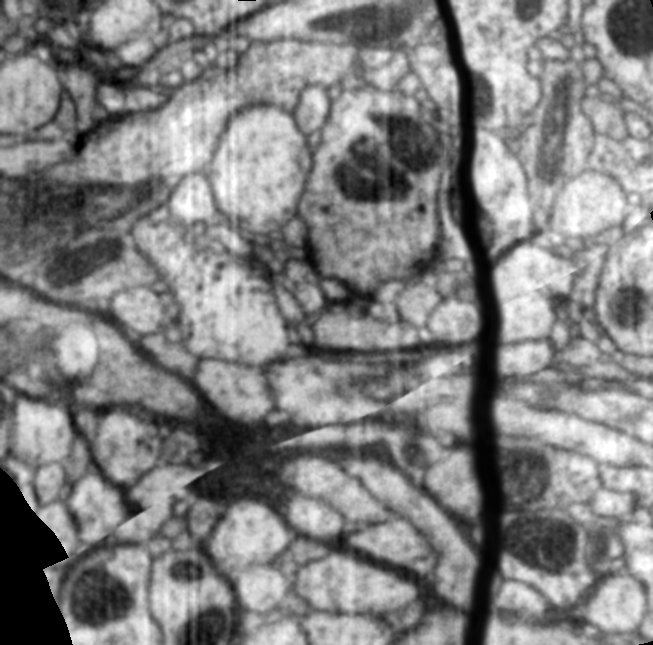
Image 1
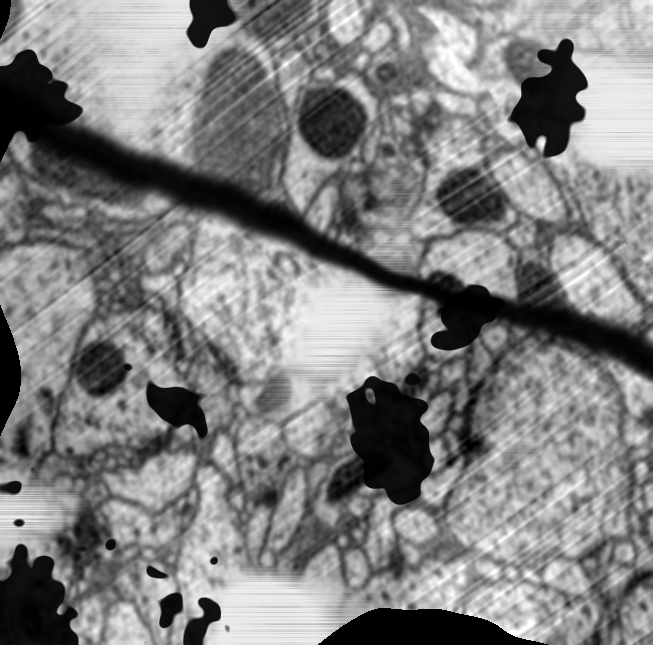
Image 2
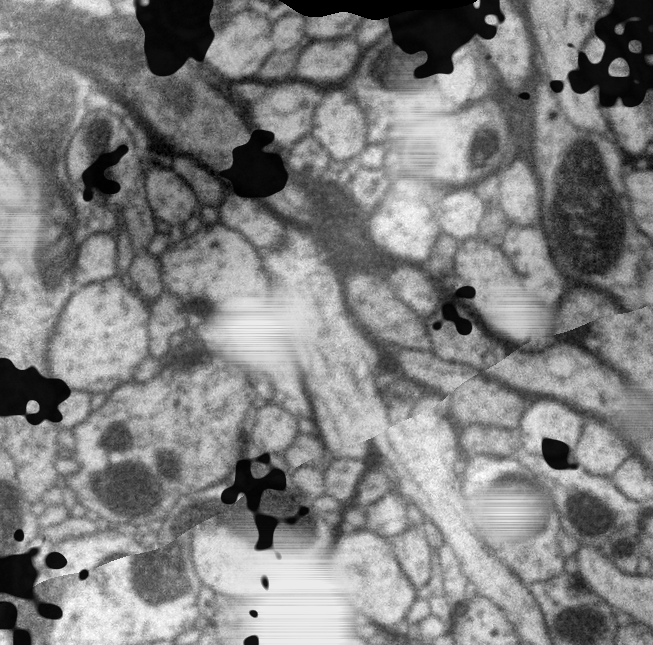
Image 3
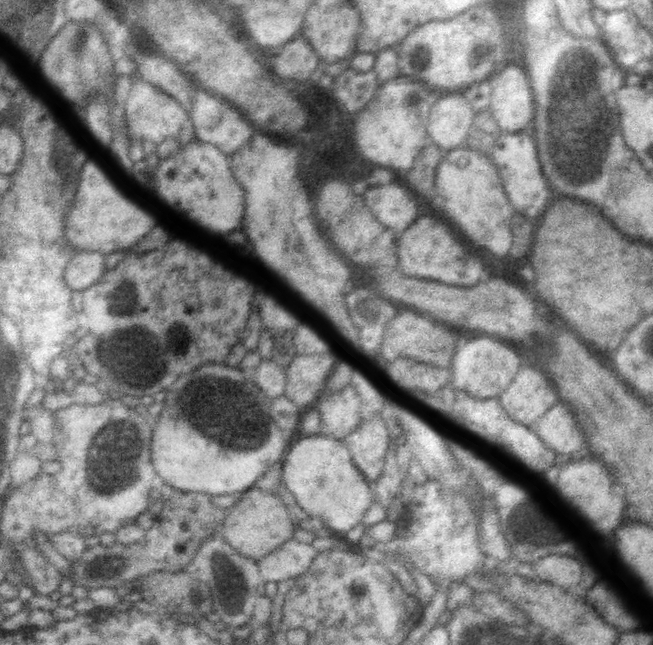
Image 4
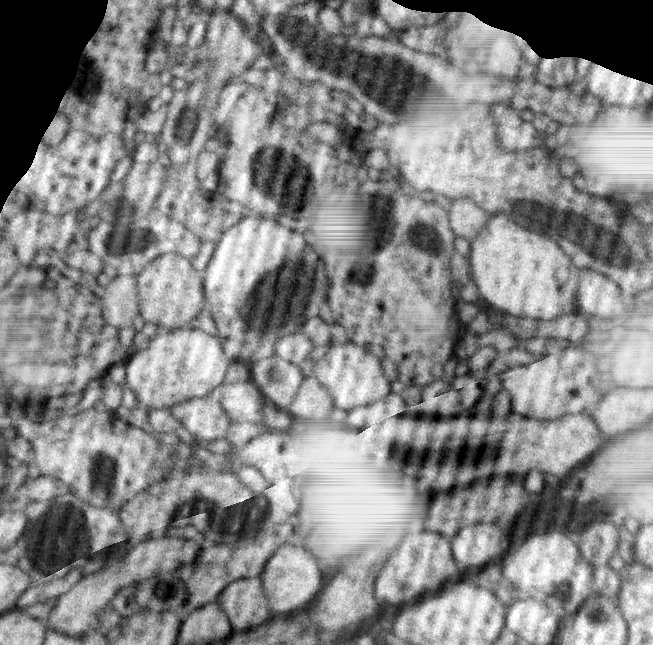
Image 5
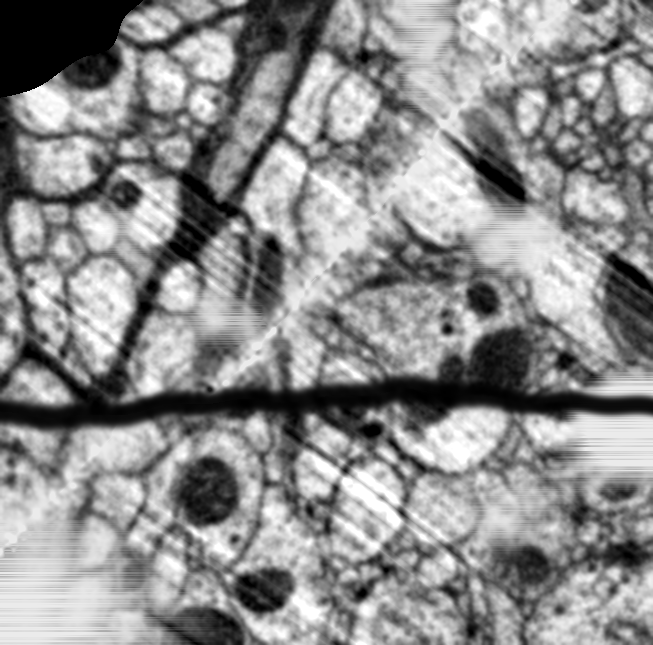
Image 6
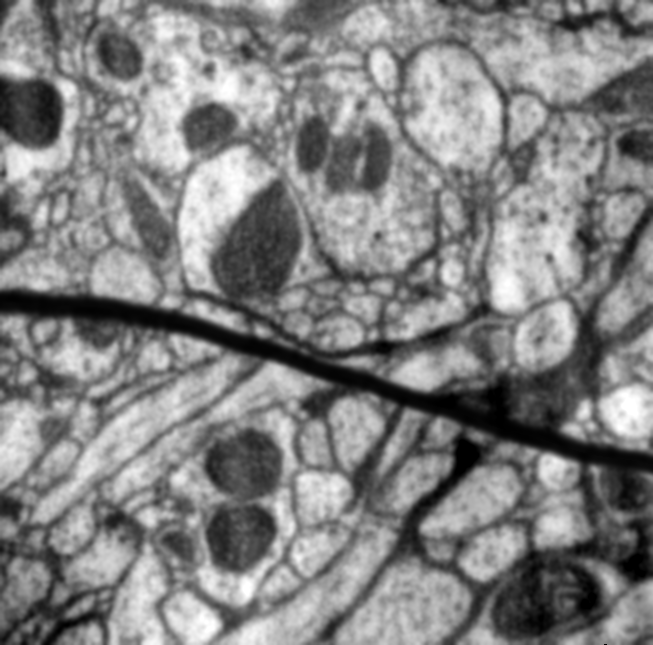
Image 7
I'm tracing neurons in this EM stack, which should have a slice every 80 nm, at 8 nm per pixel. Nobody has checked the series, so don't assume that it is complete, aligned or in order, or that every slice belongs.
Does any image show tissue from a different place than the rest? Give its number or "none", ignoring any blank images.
2

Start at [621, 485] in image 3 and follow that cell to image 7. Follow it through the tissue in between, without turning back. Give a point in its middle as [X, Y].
[282, 583]

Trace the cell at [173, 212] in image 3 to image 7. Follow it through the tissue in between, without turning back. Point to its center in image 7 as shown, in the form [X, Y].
[623, 213]

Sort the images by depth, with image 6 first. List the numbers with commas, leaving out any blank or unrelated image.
6, 5, 4, 3, 1, 7

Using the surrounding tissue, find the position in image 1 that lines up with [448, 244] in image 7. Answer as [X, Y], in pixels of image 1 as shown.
[304, 271]

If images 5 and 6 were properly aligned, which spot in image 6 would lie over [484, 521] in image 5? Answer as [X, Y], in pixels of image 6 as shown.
[199, 279]

